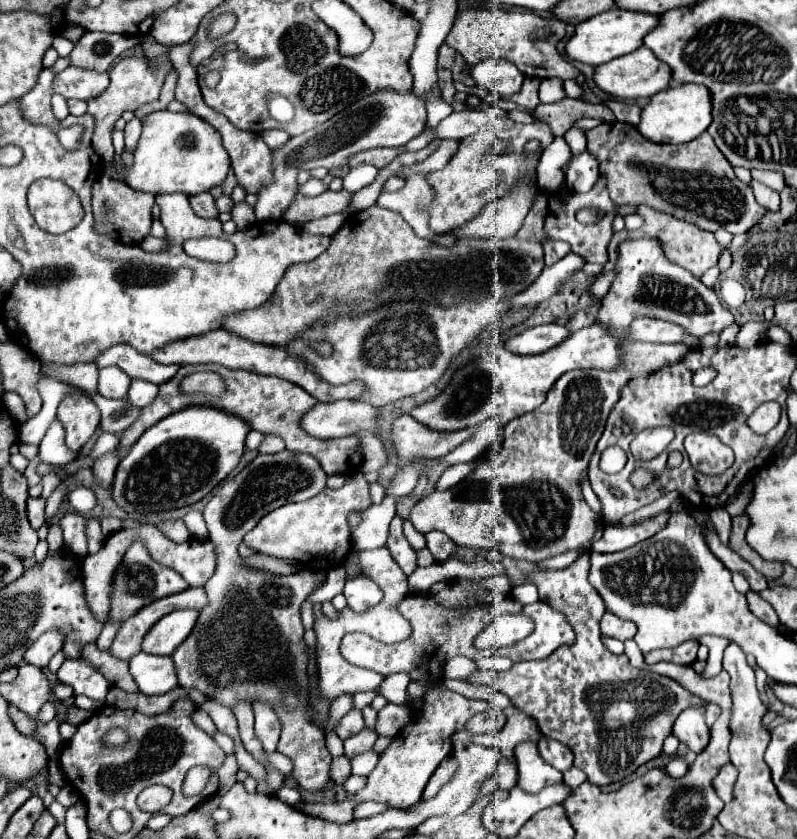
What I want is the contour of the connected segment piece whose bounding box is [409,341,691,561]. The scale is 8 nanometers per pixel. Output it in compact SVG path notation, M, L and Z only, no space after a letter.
M631 341L631 345L627 345L625 365L621 365L615 371L583 369L561 375L553 383L553 389L549 389L547 401L543 405L505 425L505 445L495 451L491 449L485 451L485 455L477 459L477 469L467 479L463 479L457 487L445 493L433 491L425 499L415 503L409 515L415 529L423 535L437 529L443 531L449 539L453 539L461 547L499 549L503 555L525 561L543 561L569 549L585 547L591 535L595 533L595 527L601 523L601 517L595 511L591 511L591 507L585 503L579 477L581 473L585 473L591 461L595 445L605 429L609 413L619 401L623 385L635 375L647 377L649 373L661 367L675 365L689 351L691 349L681 343L669 345L669 343Z

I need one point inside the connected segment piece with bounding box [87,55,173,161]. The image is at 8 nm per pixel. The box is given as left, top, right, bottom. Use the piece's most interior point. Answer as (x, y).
(134, 81)

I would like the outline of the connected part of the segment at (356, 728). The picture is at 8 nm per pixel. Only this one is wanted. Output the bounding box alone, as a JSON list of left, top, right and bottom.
[335,709,365,741]

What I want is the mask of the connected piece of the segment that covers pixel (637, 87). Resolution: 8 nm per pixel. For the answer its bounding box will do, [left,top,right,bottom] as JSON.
[593,45,673,99]

